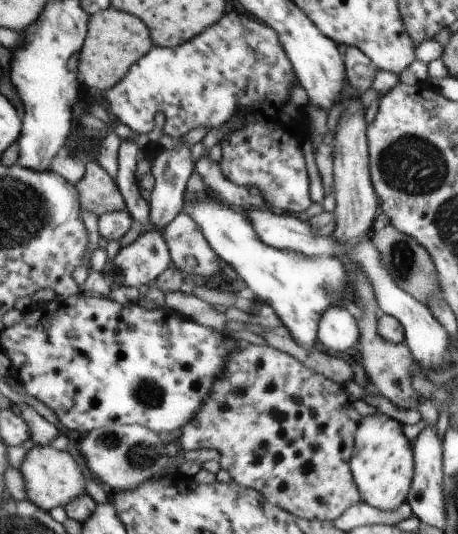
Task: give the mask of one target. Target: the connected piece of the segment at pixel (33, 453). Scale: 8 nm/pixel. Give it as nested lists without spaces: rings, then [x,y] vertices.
[[[34,445],[29,449],[20,463],[20,473],[24,478],[24,491],[26,497],[42,509],[50,511],[54,507],[65,507],[74,501],[74,497],[80,497],[88,493],[88,479],[84,475],[84,469],[76,461],[76,457],[68,451],[58,451],[52,446]]]

